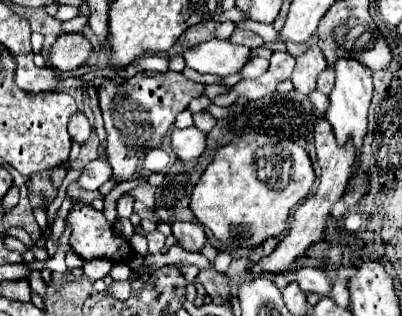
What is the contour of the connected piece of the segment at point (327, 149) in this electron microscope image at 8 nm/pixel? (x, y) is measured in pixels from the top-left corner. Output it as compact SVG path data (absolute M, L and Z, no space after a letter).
M322 118L316 120L316 126L314 126L314 146L316 146L316 160L318 160L318 166L320 166L320 184L316 188L316 192L312 194L312 198L308 198L304 204L300 204L292 216L292 224L286 232L286 236L278 242L276 250L254 262L250 266L250 272L248 272L248 278L252 276L272 276L272 274L282 274L282 272L288 272L294 262L298 260L298 256L302 256L312 244L316 244L322 234L324 234L324 228L326 228L326 220L330 216L330 210L332 206L342 198L342 194L346 192L346 186L348 186L348 180L354 172L354 166L356 166L356 152L352 146L338 146L336 144L336 138L334 138L334 132L330 128L330 124Z

